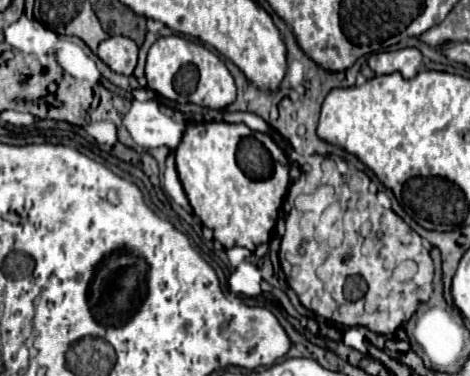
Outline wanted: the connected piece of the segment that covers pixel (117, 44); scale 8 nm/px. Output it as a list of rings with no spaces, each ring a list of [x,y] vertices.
[[[107,37],[105,41],[101,41],[97,55],[115,71],[115,73],[123,73],[123,75],[131,75],[135,65],[137,65],[137,53],[139,47],[133,39],[129,37]]]

